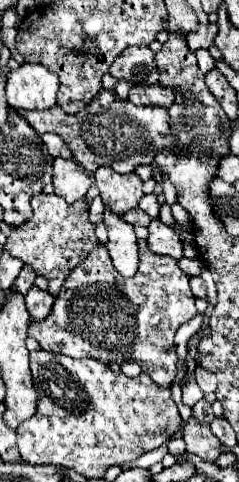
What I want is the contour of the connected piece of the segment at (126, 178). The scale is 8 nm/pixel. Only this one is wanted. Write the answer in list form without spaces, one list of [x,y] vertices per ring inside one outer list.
[[[101,167],[93,173],[93,177],[103,203],[113,207],[115,213],[127,213],[139,205],[143,197],[143,181],[135,173],[121,174],[109,167]]]

